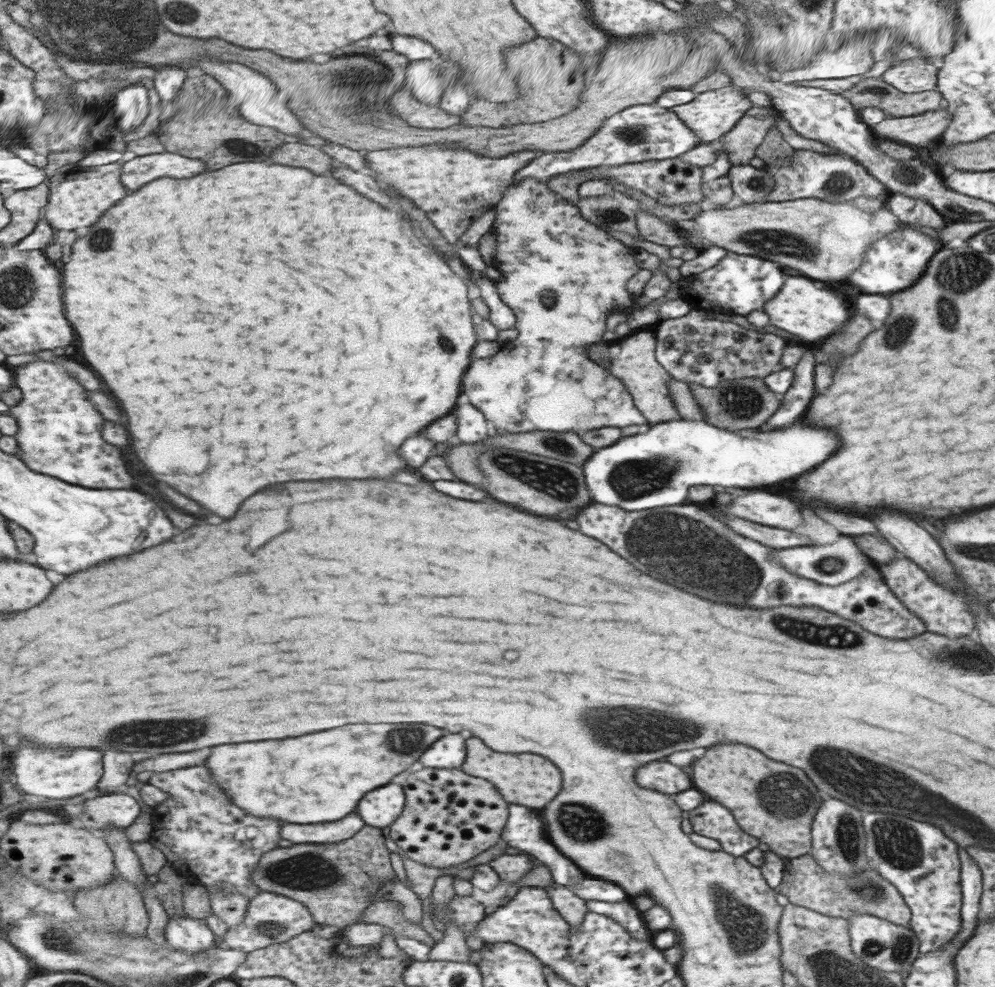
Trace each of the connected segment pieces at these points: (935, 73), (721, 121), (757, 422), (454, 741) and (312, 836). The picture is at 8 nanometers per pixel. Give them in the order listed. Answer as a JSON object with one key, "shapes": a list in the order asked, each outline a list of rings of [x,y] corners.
{"shapes":[[[[914,55],[911,60],[890,66],[881,78],[894,88],[912,94],[937,89],[939,75],[938,64],[930,58]]],[[[735,85],[720,87],[698,93],[689,103],[674,106],[671,109],[676,112],[677,117],[685,122],[691,131],[694,131],[700,143],[718,142],[719,138],[729,130],[746,114],[749,108],[753,107],[753,102],[747,97],[746,89],[741,89]]],[[[758,377],[739,378],[724,381],[714,388],[708,388],[696,383],[689,384],[694,399],[703,412],[704,420],[718,428],[742,431],[762,426],[772,418],[778,410],[781,401],[765,381]]],[[[448,734],[434,748],[430,748],[418,760],[427,768],[452,769],[459,768],[465,762],[467,756],[464,738],[460,734]]],[[[358,814],[334,824],[286,824],[282,836],[294,844],[340,843],[352,838],[367,824]]]]}

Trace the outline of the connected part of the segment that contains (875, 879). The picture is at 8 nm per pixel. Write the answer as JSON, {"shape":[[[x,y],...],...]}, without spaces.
{"shape":[[[810,854],[787,859],[784,863],[782,883],[777,889],[780,894],[784,894],[784,896],[789,898],[790,903],[802,905],[813,909],[814,912],[831,917],[848,920],[852,911],[855,911],[865,913],[866,915],[874,915],[897,925],[910,926],[909,922],[912,919],[913,912],[910,910],[909,905],[906,904],[901,892],[898,892],[898,889],[890,884],[889,881],[886,881],[876,870],[866,870],[866,872],[860,872],[860,874],[850,876],[850,878],[838,878],[838,876],[830,876],[830,873],[825,872],[821,865],[817,863],[817,860],[814,860],[814,857]]]}

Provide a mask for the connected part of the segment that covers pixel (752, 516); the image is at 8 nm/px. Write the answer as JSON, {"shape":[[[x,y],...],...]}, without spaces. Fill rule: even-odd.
{"shape":[[[750,492],[748,496],[736,498],[732,502],[732,514],[744,520],[791,531],[804,522],[800,508],[792,500],[768,492]]]}

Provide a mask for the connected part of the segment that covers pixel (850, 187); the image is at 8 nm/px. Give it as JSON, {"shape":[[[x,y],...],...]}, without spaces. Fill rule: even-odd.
{"shape":[[[795,150],[793,156],[781,164],[765,165],[766,169],[776,181],[773,191],[765,198],[768,201],[782,202],[798,199],[826,199],[828,202],[841,203],[842,201],[862,201],[867,202],[868,199],[878,198],[886,204],[886,188],[870,172],[866,172],[865,165],[860,166],[853,157],[846,158],[838,153],[822,154],[812,150]]]}

